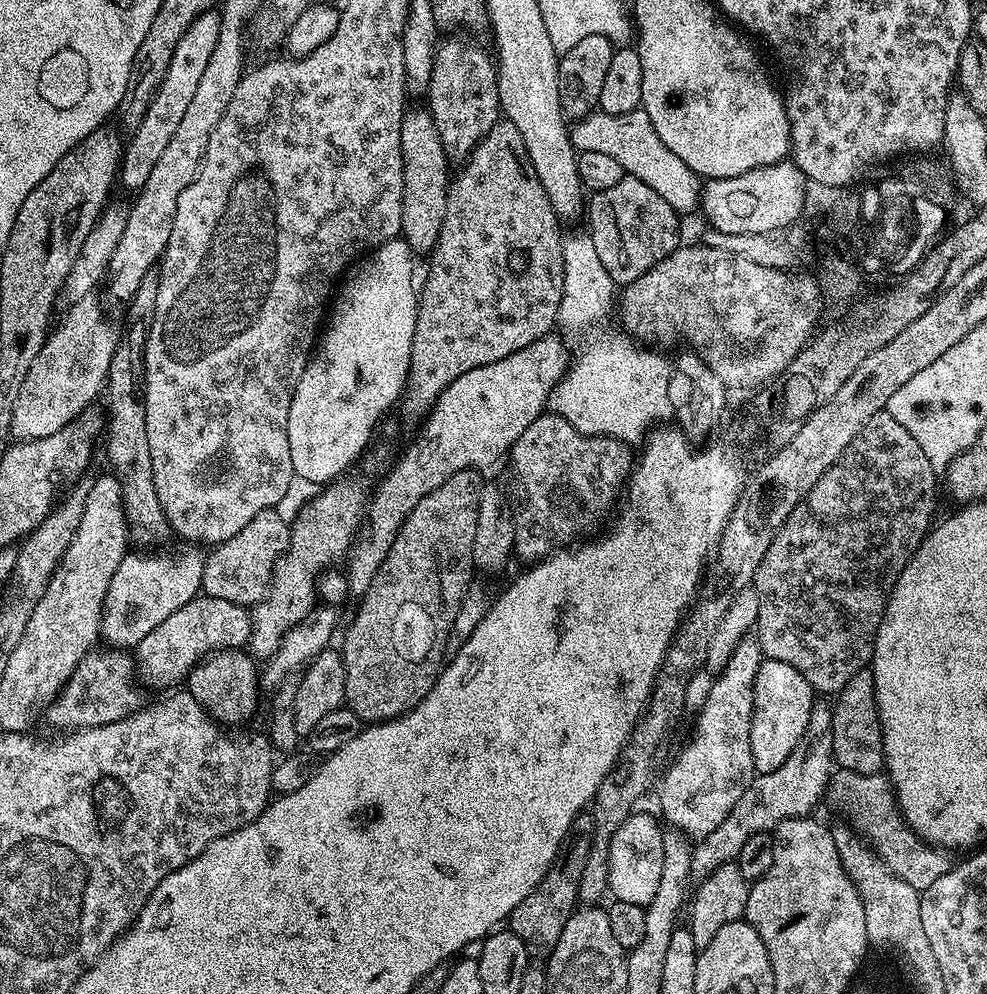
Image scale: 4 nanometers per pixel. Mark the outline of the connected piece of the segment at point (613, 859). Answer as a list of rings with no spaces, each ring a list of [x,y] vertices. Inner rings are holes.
[[[637,811],[615,831],[608,851],[608,886],[615,901],[647,907],[658,892],[662,878],[663,843],[665,831],[650,814]]]

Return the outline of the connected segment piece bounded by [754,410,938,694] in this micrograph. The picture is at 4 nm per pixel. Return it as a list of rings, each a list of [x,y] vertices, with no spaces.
[[[886,410],[868,419],[864,429],[856,435],[854,442],[850,442],[850,446],[840,455],[838,462],[834,462],[834,466],[830,466],[830,470],[826,470],[826,474],[818,478],[814,490],[810,490],[810,494],[806,494],[803,502],[785,518],[783,526],[776,532],[774,542],[770,542],[770,550],[766,550],[766,558],[762,558],[758,566],[754,587],[760,609],[754,627],[754,636],[760,641],[761,653],[767,659],[794,666],[794,670],[798,670],[798,674],[806,678],[808,685],[820,694],[840,692],[842,686],[846,686],[846,682],[850,682],[850,678],[856,672],[865,671],[871,665],[872,651],[876,645],[876,631],[880,629],[880,620],[888,604],[888,595],[898,582],[906,562],[910,562],[910,558],[916,553],[916,547],[924,541],[924,537],[933,527],[932,511],[936,508],[936,480],[938,484],[938,473],[934,470],[934,466],[930,466],[922,446],[918,446],[918,442],[910,438],[906,426],[894,422],[894,418]]]

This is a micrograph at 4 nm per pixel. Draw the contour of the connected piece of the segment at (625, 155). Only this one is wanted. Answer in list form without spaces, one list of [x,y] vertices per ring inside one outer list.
[[[593,110],[587,116],[577,119],[570,128],[572,145],[577,153],[586,150],[598,150],[601,154],[610,154],[617,162],[622,162],[625,173],[650,186],[657,191],[678,214],[697,211],[700,208],[700,193],[702,178],[690,166],[658,138],[650,118],[643,110],[627,112],[626,114],[606,114]]]

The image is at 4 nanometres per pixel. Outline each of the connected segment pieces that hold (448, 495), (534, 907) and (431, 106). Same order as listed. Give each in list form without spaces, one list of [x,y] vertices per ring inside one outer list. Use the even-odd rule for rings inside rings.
[[[466,468],[442,482],[438,490],[426,494],[406,518],[402,530],[394,538],[394,546],[390,546],[390,554],[386,554],[378,566],[378,574],[374,574],[370,586],[359,597],[360,609],[344,636],[342,655],[346,674],[344,699],[362,722],[394,720],[418,706],[418,702],[430,694],[428,684],[380,684],[380,680],[376,680],[380,664],[388,664],[388,668],[432,668],[432,664],[444,667],[446,663],[444,651],[450,648],[448,639],[454,618],[458,618],[464,595],[474,582],[472,551],[480,509],[480,476],[477,469]]]
[[[585,810],[577,816],[570,826],[568,837],[560,847],[560,853],[552,864],[552,869],[538,882],[538,886],[512,911],[510,917],[510,930],[516,936],[521,936],[529,949],[555,948],[558,938],[562,938],[562,930],[566,930],[566,922],[577,911],[580,900],[580,883],[582,870],[586,870],[586,858],[590,858],[590,846],[594,838],[596,820],[591,811]]]
[[[448,40],[445,44],[443,41],[437,47],[434,70],[426,93],[426,106],[438,126],[449,161],[467,161],[478,142],[482,142],[482,138],[502,118],[496,81],[498,64],[493,53],[489,52],[468,40]]]

